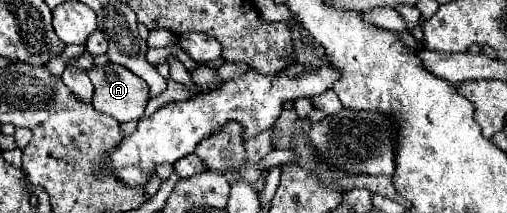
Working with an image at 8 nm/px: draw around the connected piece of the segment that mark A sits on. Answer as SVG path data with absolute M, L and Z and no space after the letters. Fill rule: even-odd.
M105 64L105 66L93 66L89 70L89 78L95 86L93 94L93 108L101 114L113 116L117 122L131 122L139 120L145 112L145 106L149 102L149 86L145 80L135 76L131 70L119 64Z

